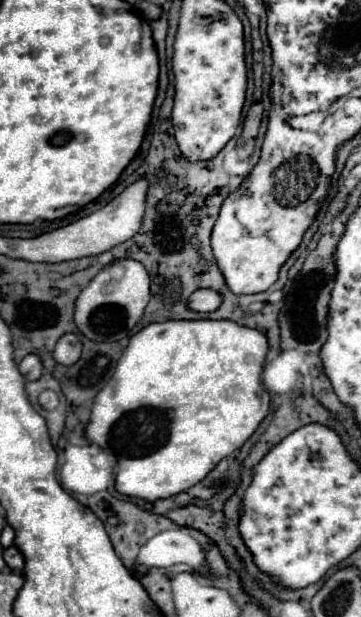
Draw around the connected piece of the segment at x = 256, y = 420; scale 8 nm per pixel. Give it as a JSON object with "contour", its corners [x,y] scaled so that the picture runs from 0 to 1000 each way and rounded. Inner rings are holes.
{"contour":[[[465,519],[449,525],[410,525],[388,538],[377,538],[360,548],[355,564],[343,567],[316,609],[305,613],[305,622],[271,635],[249,674],[249,687],[238,697],[238,707],[249,716],[266,716],[277,726],[294,726],[294,733],[316,733],[327,742],[327,771],[321,771],[321,794],[343,804],[388,804],[410,814],[432,814],[443,807],[471,807],[493,797],[521,794],[526,788],[548,784],[565,778],[565,771],[626,739],[643,733],[665,729],[670,720],[709,700],[720,684],[742,671],[748,658],[748,639],[737,635],[726,622],[726,600],[731,600],[731,583],[742,574],[742,548],[731,538],[687,528],[665,528],[643,519]]]}

